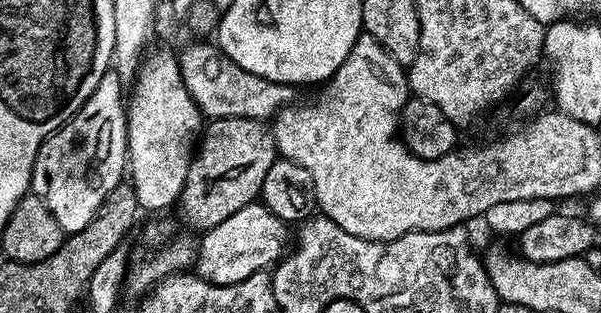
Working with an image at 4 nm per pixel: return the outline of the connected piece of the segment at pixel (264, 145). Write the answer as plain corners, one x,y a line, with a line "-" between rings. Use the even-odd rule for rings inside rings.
215,118
201,131
196,153
190,159
188,178
176,210
194,232
212,229
232,212
240,212
261,195
264,176
276,161
274,137
265,121
257,118

